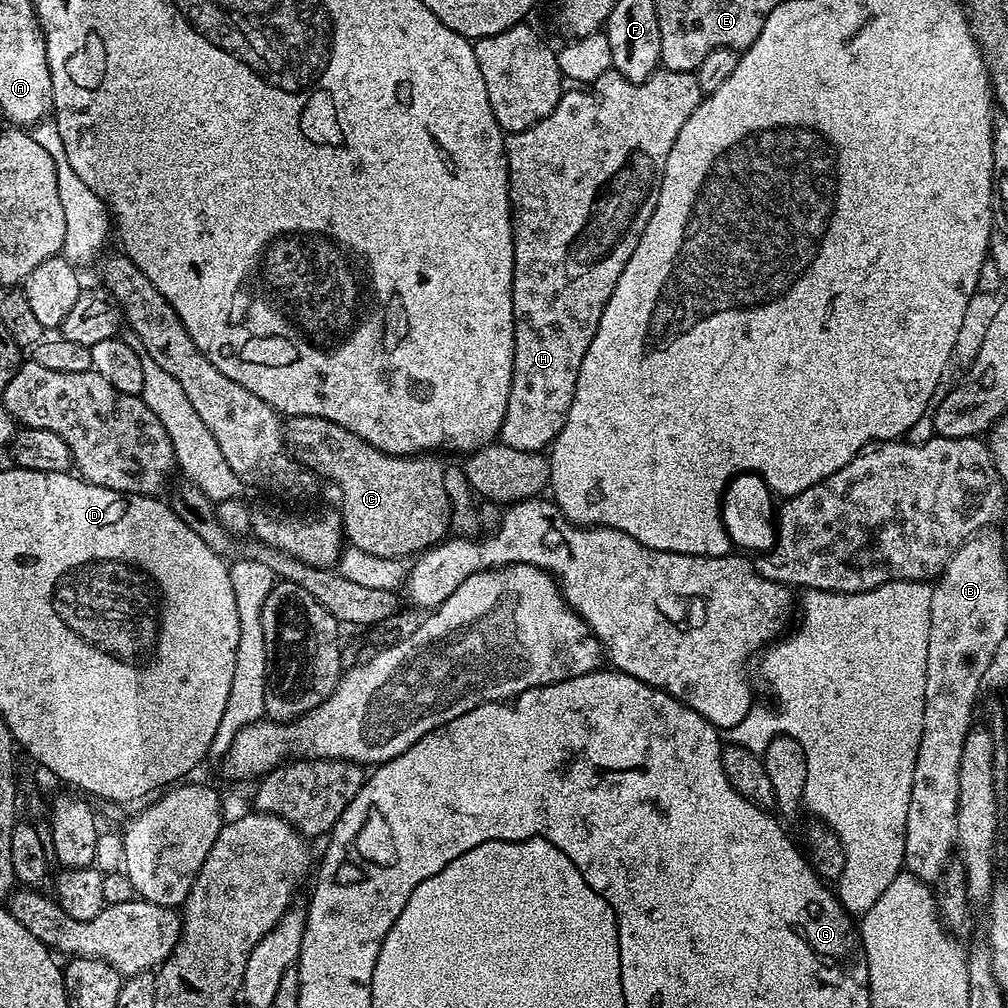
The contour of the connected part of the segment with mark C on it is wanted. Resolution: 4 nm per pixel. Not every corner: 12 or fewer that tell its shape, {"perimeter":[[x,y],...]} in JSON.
{"perimeter":[[291,417],[303,467],[344,491],[343,535],[412,558],[449,535],[439,455],[386,454]]}

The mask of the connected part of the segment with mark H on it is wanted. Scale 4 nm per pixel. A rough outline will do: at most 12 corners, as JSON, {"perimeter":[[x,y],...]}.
{"perimeter":[[661,67],[505,139],[514,370],[544,452],[702,93]]}

